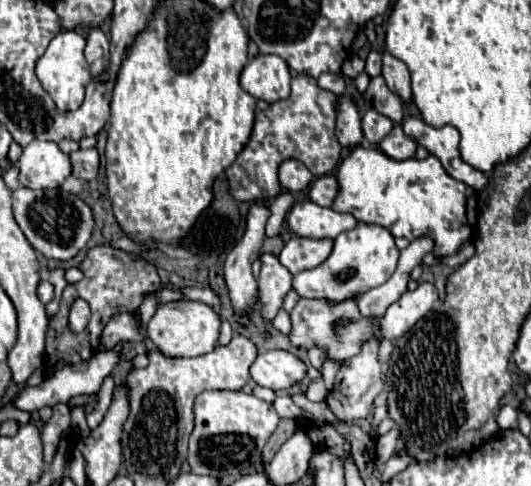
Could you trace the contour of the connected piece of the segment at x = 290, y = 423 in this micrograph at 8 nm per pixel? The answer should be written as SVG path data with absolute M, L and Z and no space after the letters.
M282 419L278 423L278 429L270 435L270 441L266 443L266 449L262 449L262 457L260 457L262 467L266 467L270 463L270 459L278 451L278 447L282 443L286 443L294 435L294 431L296 431L296 419Z

